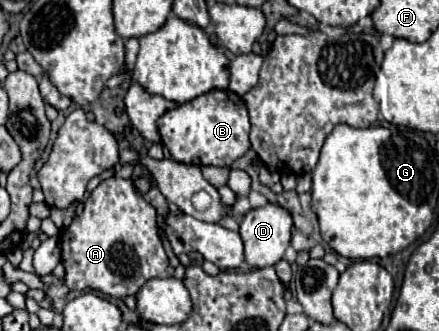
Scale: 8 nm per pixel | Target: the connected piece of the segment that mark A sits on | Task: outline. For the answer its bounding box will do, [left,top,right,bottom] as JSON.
[60,178,174,298]

